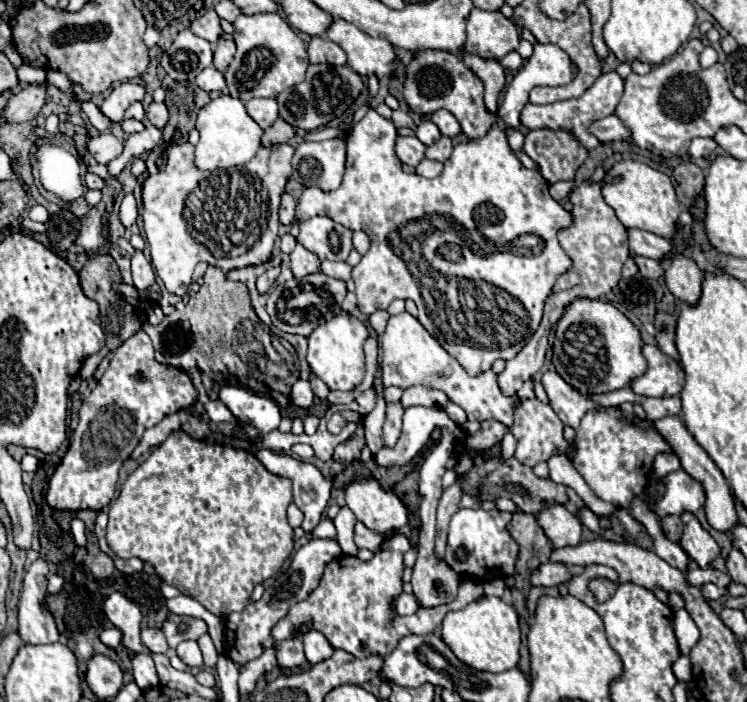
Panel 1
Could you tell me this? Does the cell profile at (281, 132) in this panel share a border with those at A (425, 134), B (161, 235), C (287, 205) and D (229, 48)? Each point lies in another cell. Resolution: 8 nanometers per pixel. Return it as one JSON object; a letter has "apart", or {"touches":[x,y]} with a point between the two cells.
{"A":"apart","B":{"touches":[274,144]},"C":"apart","D":"apart"}

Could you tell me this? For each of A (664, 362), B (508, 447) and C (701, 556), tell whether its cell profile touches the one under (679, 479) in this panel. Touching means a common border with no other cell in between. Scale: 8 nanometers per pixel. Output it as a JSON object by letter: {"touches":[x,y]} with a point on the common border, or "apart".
{"A":"apart","B":"apart","C":{"touches":[688,512]}}

